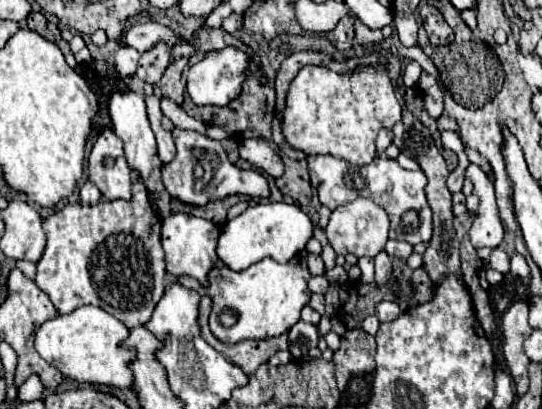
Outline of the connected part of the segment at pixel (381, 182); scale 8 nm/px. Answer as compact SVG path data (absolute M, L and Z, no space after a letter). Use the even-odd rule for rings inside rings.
M384 154L376 156L372 160L372 164L358 168L358 170L356 170L356 166L348 164L346 160L338 160L334 156L308 156L308 172L310 172L312 186L316 188L318 198L326 208L334 210L342 204L356 200L358 196L366 196L374 204L382 206L388 212L390 224L392 224L390 226L392 240L404 240L412 246L430 240L430 236L432 236L432 210L428 208L426 194L424 194L424 186L426 186L424 172L404 170L398 166L396 160L390 160ZM408 210L416 212L418 218L410 218L406 224L406 220L402 220L402 216Z

